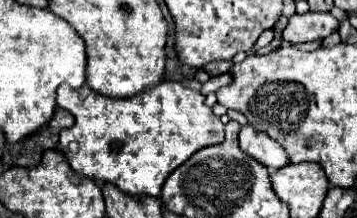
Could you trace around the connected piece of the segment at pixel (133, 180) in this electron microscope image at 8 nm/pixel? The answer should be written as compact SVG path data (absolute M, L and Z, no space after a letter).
M165 81L131 99L113 99L97 95L87 85L83 85L79 91L71 89L69 85L61 85L57 89L57 105L75 117L73 127L63 129L59 133L59 149L67 157L73 171L89 179L113 183L125 195L159 197L165 179L181 163L185 163L195 151L209 145L219 145L225 139L223 123L217 115L213 115L211 107L205 105L205 97L175 81Z

